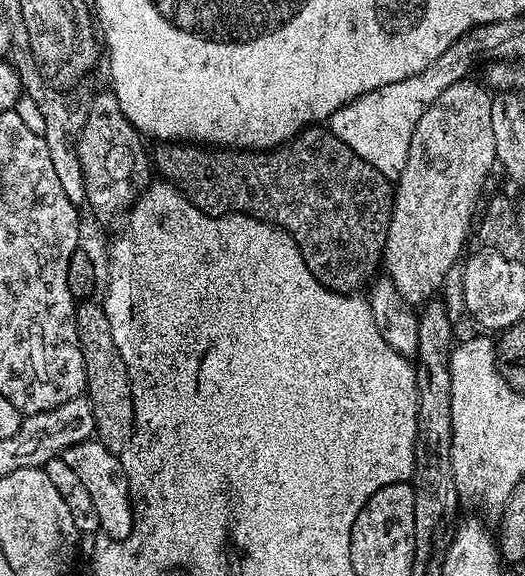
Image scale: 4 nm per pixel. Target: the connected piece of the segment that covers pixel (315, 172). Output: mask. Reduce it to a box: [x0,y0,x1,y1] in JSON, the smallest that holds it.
[153,125,395,294]

